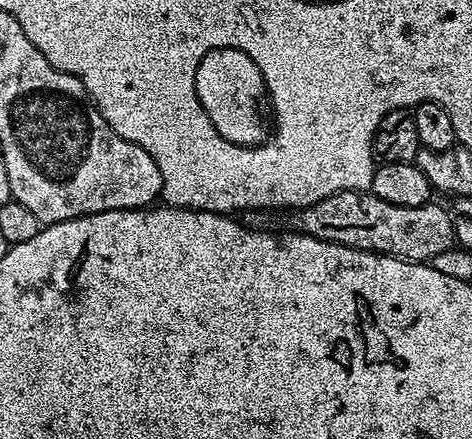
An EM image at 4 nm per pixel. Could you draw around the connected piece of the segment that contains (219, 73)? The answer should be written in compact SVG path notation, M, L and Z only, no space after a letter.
M233 48L208 51L195 72L195 93L206 110L209 125L231 144L252 143L260 136L256 104L261 98L262 78L248 54Z

